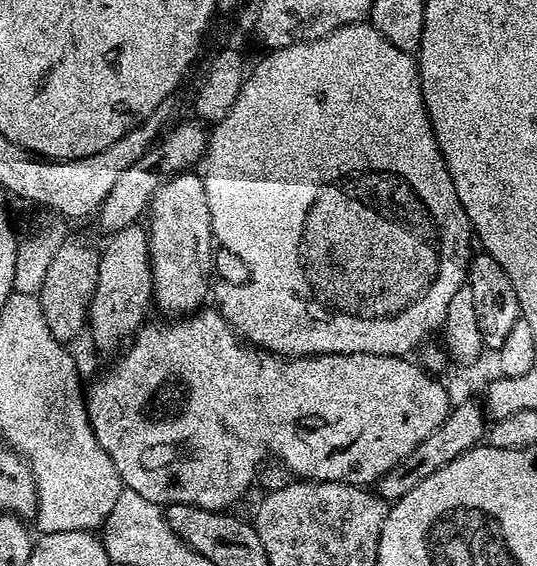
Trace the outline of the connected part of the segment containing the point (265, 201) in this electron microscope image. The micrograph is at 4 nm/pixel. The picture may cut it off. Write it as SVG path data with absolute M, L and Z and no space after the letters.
M369 22L346 24L320 40L306 40L304 44L277 48L266 55L244 79L241 94L237 94L237 102L233 102L233 110L229 110L229 114L210 129L207 155L201 168L205 198L209 198L212 237L219 248L233 250L233 254L245 262L251 275L246 284L223 284L220 287L218 311L246 343L288 358L325 354L406 357L431 338L426 336L434 332L436 335L442 329L449 301L467 283L467 266L473 255L471 219L461 206L461 198L457 198L453 178L437 146L421 94L416 57L410 52L397 50L397 46L393 46L393 42L386 40Z

